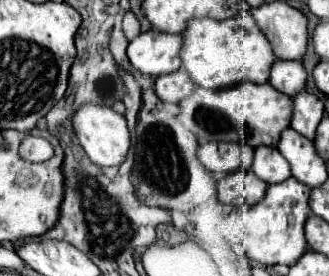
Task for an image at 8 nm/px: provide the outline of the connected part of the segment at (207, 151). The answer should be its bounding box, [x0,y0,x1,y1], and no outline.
[198,143,242,173]

